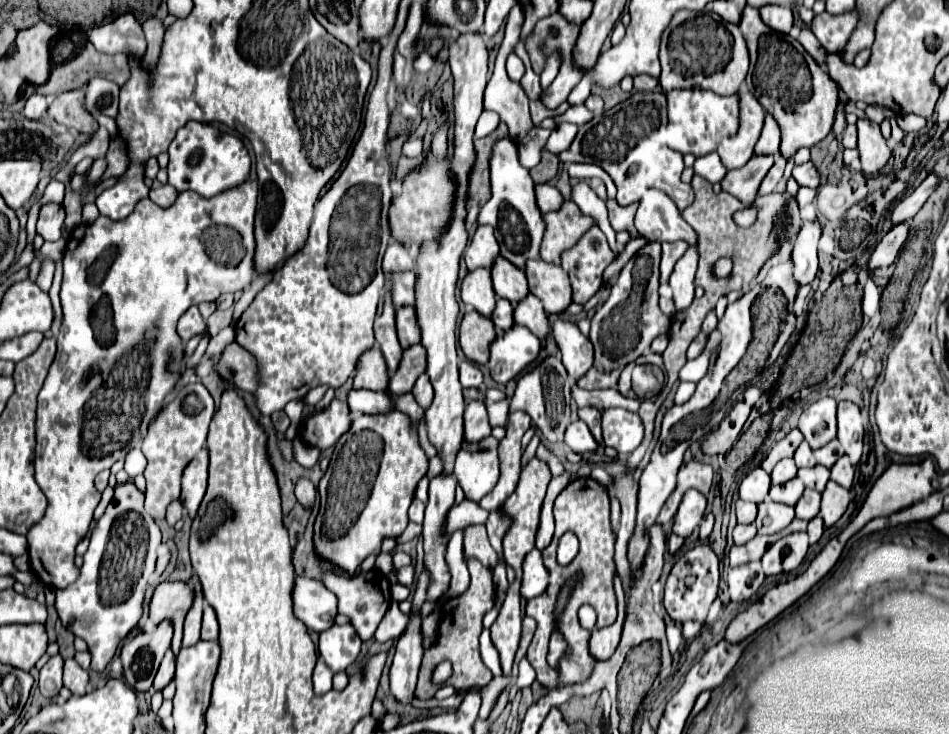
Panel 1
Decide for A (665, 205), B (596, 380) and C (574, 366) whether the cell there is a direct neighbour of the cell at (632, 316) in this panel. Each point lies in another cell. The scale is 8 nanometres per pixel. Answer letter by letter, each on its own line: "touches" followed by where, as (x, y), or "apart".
A: touches (654, 240)
B: touches (605, 369)
C: touches (593, 350)

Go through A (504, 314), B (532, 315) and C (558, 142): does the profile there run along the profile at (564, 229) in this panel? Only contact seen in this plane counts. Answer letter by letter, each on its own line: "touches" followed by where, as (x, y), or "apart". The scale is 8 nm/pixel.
A: apart
B: apart
C: apart

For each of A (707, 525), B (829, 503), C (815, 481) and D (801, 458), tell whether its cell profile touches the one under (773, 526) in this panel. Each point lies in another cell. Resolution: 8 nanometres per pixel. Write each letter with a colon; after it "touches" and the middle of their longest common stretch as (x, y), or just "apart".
A: apart
B: apart
C: apart
D: apart

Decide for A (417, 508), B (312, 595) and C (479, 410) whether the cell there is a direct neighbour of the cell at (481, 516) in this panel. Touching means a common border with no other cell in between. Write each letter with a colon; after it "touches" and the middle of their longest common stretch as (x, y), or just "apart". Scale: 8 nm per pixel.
A: apart
B: apart
C: apart

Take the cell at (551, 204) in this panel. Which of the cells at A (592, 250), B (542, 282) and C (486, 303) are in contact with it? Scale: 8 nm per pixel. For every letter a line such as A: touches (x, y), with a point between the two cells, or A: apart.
A: apart
B: apart
C: apart

